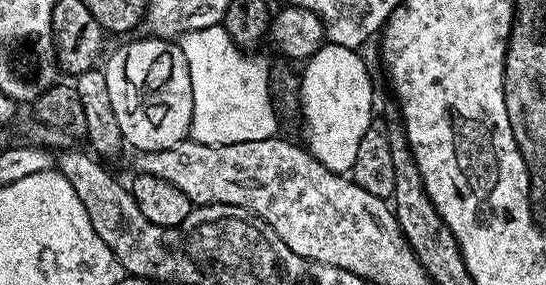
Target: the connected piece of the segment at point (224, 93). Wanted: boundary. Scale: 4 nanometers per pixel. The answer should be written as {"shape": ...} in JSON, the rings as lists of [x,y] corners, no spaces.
{"shape":[[[214,24],[205,30],[183,33],[178,41],[189,62],[189,80],[195,85],[195,105],[191,119],[190,139],[209,146],[225,146],[227,143],[254,142],[267,139],[280,131],[281,117],[271,94],[272,65],[263,56],[251,56],[250,51],[236,44],[222,24]]]}

